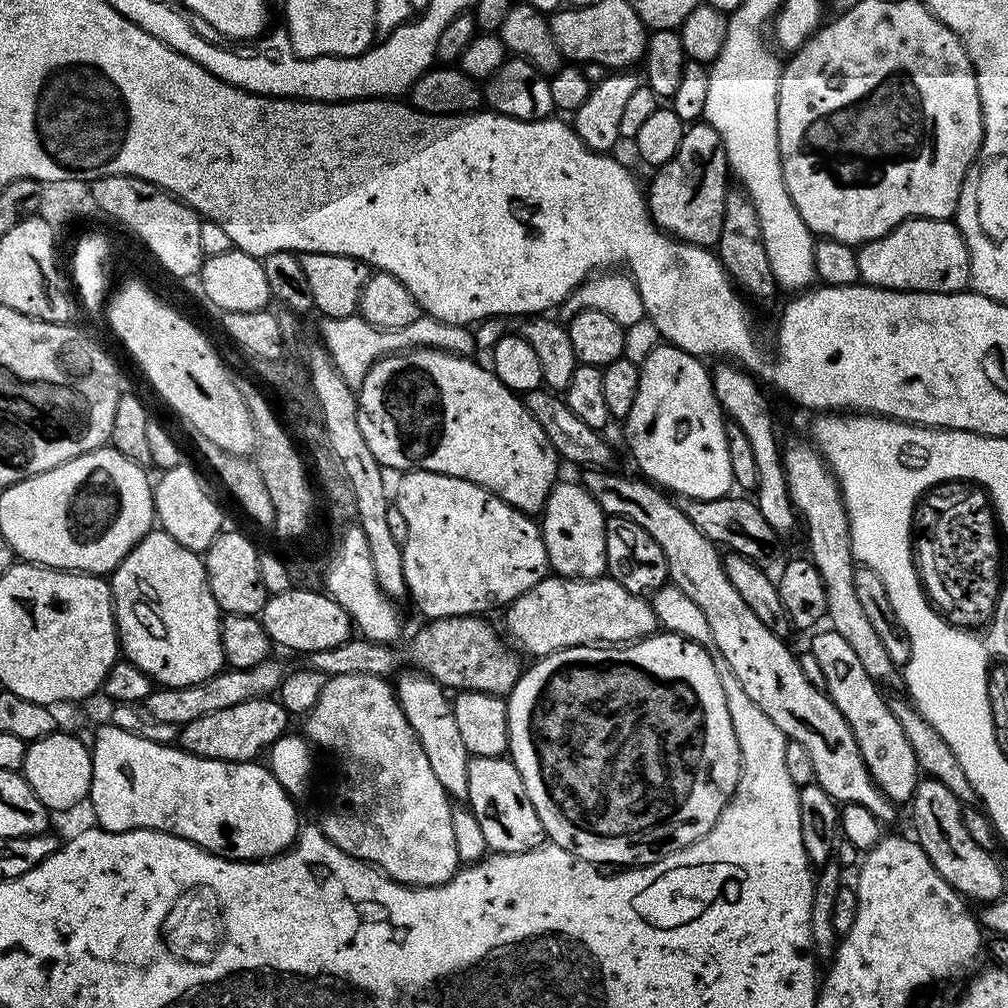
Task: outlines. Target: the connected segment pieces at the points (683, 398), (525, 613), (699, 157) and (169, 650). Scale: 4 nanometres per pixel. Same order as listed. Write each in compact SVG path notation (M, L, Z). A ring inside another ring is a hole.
M667 342L661 343L654 354L650 354L650 358L640 365L638 394L634 394L634 406L630 406L630 414L622 424L628 435L628 448L641 468L639 471L661 489L671 490L680 496L691 496L694 500L722 498L734 488L726 417L712 388L712 376L704 369L704 364L701 357L691 356L689 352L674 348Z
M549 574L529 592L507 605L505 612L508 612L504 616L507 635L510 638L512 635L517 644L515 647L521 653L529 652L532 658L549 656L563 648L583 644L619 646L643 640L658 628L651 603L611 578L568 580L564 576Z
M706 122L689 123L678 145L678 154L651 175L652 181L646 184L648 212L660 231L685 244L697 244L699 248L711 249L717 244L722 234L722 214L730 187L728 159L718 130Z
M166 531L147 532L111 573L110 583L123 659L138 666L138 670L145 672L157 685L166 688L194 686L216 676L225 667L220 633L222 613L214 602L214 594L210 594L204 561L197 553L186 550L186 546L170 538Z

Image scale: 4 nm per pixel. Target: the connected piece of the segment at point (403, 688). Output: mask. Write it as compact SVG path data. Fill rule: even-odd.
M408 670L408 673L400 681L395 681L394 691L396 701L406 714L406 722L410 722L418 742L422 742L422 750L426 750L426 759L430 761L430 767L438 777L438 782L442 782L442 786L453 801L467 801L470 757L466 750L466 742L462 742L462 733L458 730L458 722L454 718L449 693L436 681L431 680L429 676L416 670Z

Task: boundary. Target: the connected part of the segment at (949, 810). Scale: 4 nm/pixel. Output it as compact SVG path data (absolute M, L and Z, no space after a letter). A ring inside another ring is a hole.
M922 778L916 783L916 789L910 801L912 807L912 828L917 844L926 850L926 858L946 878L946 882L955 892L969 901L981 900L981 905L987 906L993 900L999 900L1005 895L1004 872L993 853L982 850L970 834L966 834L964 825L965 805L959 796L955 796L942 782L931 778Z

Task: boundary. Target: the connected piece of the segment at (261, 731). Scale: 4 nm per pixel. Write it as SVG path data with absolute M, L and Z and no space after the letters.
M259 696L238 706L226 706L215 714L206 714L195 722L186 722L178 732L178 744L191 756L207 760L223 760L226 764L247 764L256 756L267 753L273 742L289 731L290 714L280 705L279 699Z

